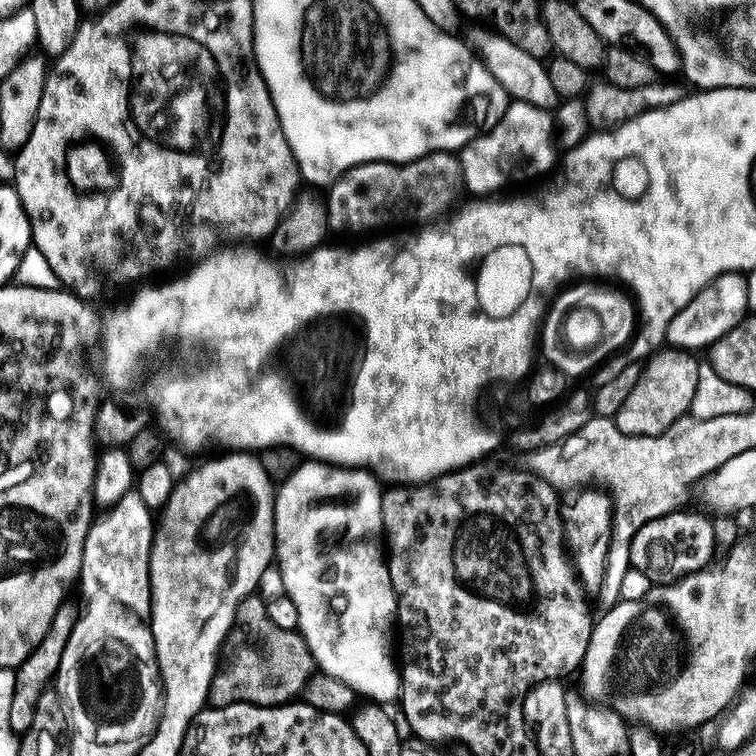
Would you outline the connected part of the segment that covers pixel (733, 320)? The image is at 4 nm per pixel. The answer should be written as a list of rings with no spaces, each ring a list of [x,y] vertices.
[[[725,272],[694,298],[690,298],[688,305],[673,318],[668,327],[667,343],[685,350],[707,349],[734,326],[738,326],[749,312],[747,279],[739,272]]]

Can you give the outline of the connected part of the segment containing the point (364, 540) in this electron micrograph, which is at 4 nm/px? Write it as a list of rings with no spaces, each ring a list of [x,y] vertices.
[[[305,459],[290,474],[290,478],[279,481],[275,489],[276,501],[274,502],[274,530],[276,531],[276,555],[275,563],[279,565],[282,582],[285,583],[284,595],[294,602],[298,610],[298,631],[300,637],[306,642],[310,654],[316,659],[316,667],[325,676],[333,676],[346,686],[350,686],[357,697],[375,702],[380,706],[388,706],[395,701],[400,694],[400,668],[397,657],[394,655],[394,625],[396,624],[396,591],[392,585],[392,579],[388,573],[386,548],[382,543],[384,523],[382,522],[382,484],[373,473],[366,468],[346,468],[338,464],[325,464],[323,460]]]

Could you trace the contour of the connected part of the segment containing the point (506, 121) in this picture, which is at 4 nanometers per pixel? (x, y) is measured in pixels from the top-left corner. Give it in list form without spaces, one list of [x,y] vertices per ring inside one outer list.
[[[513,99],[499,122],[475,136],[465,148],[460,149],[458,155],[464,187],[476,198],[503,193],[507,184],[520,184],[535,176],[547,177],[558,164],[553,113],[530,102]]]

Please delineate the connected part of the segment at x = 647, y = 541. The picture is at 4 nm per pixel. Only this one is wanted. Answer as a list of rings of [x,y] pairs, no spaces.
[[[677,510],[646,522],[646,526],[634,534],[634,542],[630,542],[631,567],[642,570],[642,574],[646,574],[646,578],[657,585],[670,584],[673,580],[700,572],[713,563],[717,555],[718,545],[714,538],[712,520],[698,512],[684,511]]]

